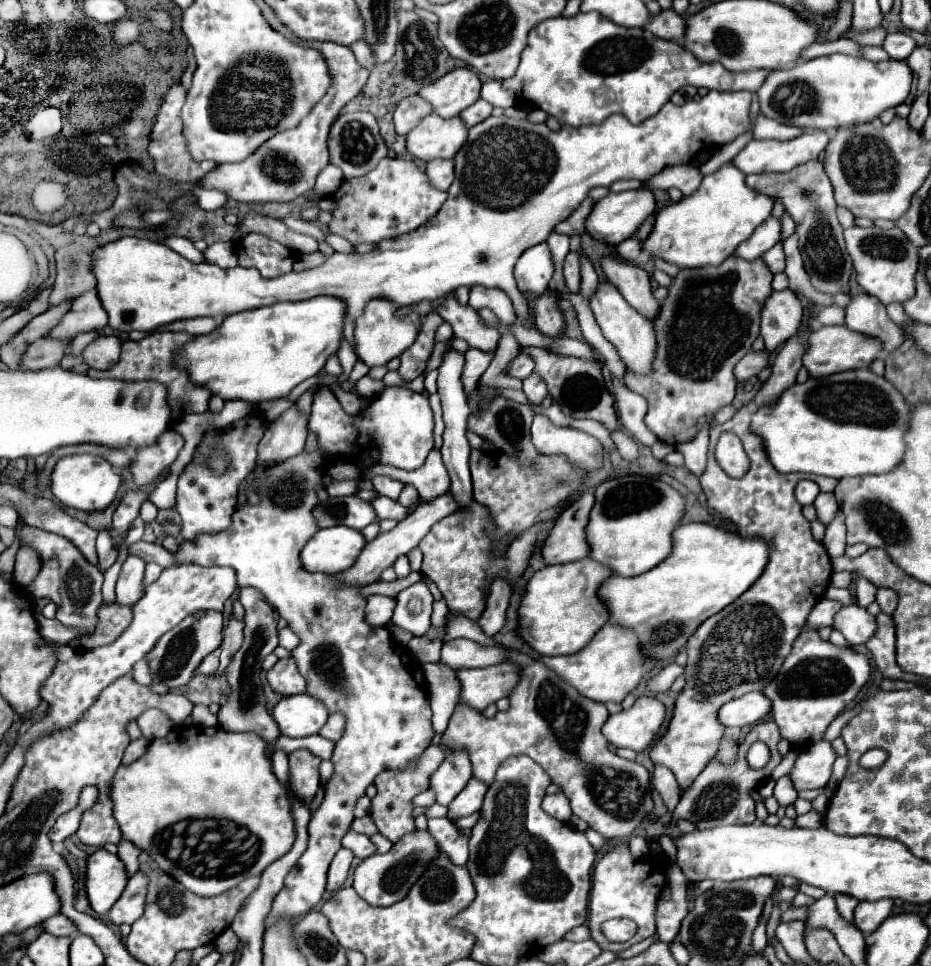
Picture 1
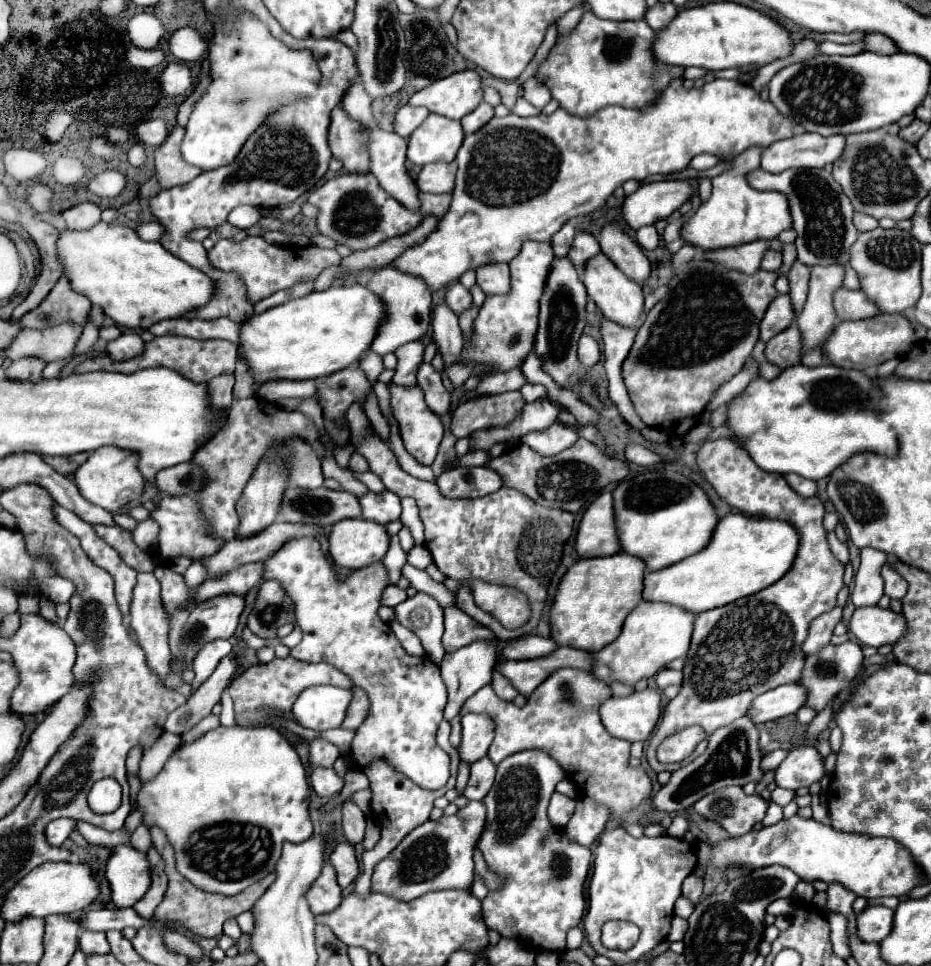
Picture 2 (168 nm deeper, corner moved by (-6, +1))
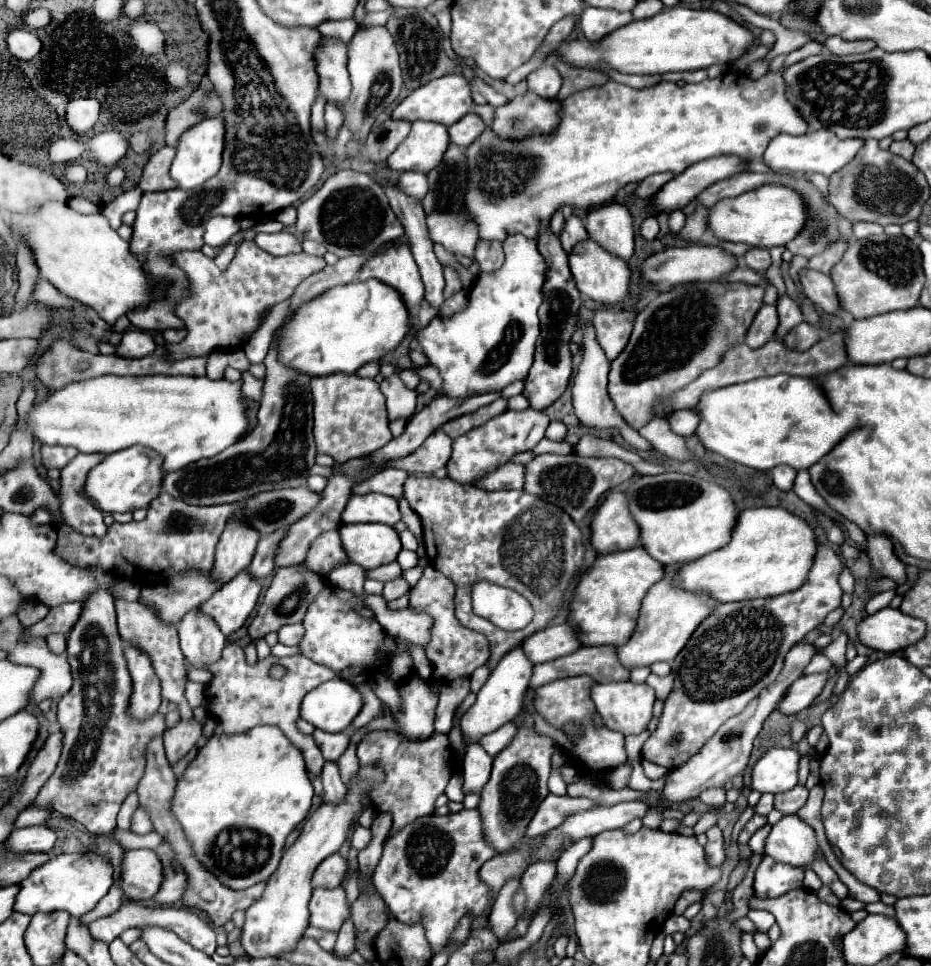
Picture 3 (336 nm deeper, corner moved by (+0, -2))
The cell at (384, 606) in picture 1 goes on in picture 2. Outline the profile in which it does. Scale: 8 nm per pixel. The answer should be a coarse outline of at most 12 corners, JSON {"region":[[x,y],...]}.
{"region":[[397,585],[383,591],[381,605],[395,607],[407,593]]}

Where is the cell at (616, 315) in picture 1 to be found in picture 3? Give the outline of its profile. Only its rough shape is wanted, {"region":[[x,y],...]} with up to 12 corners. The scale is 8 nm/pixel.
{"region":[[593,240],[569,254],[579,292],[605,306],[629,296],[629,266]]}

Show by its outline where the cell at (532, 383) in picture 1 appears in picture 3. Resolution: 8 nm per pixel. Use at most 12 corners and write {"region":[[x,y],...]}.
{"region":[[507,410],[453,442],[449,478],[489,474],[545,434],[545,412]]}

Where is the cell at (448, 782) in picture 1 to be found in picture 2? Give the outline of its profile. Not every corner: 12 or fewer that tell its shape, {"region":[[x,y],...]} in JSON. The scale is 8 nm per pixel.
{"region":[[463,715],[461,761],[487,755],[495,721],[487,715]]}

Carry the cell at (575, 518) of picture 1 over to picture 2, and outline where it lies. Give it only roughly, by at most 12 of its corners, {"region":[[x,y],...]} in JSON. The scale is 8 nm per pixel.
{"region":[[613,495],[589,505],[575,539],[581,557],[621,551]]}

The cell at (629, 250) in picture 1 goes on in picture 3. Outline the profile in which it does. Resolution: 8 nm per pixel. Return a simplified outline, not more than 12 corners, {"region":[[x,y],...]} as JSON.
{"region":[[653,216],[641,224],[641,236],[653,240],[659,232],[657,220]]}

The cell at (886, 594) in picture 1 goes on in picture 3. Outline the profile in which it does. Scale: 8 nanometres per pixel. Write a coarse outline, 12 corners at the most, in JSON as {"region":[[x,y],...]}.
{"region":[[883,534],[867,536],[873,570],[897,586],[907,580],[905,564]]}

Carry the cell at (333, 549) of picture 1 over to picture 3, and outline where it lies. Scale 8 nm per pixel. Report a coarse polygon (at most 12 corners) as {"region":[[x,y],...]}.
{"region":[[341,524],[349,562],[365,570],[401,550],[393,526]]}

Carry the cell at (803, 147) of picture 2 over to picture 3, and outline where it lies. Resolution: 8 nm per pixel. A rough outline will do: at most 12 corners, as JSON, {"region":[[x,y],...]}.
{"region":[[833,132],[779,134],[765,150],[771,170],[831,176],[863,140]]}

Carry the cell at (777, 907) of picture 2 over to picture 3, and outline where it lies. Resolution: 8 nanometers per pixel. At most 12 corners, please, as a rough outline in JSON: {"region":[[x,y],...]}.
{"region":[[749,910],[747,918],[759,932],[775,924],[773,914],[765,910]]}

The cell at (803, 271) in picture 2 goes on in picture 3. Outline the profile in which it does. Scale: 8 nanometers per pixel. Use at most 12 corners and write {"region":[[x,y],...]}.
{"region":[[789,296],[777,302],[781,340],[789,328],[803,322],[799,304]]}

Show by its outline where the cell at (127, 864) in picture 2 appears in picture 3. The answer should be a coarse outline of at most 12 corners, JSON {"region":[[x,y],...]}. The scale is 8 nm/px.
{"region":[[127,850],[121,888],[129,900],[149,900],[161,884],[153,850]]}

